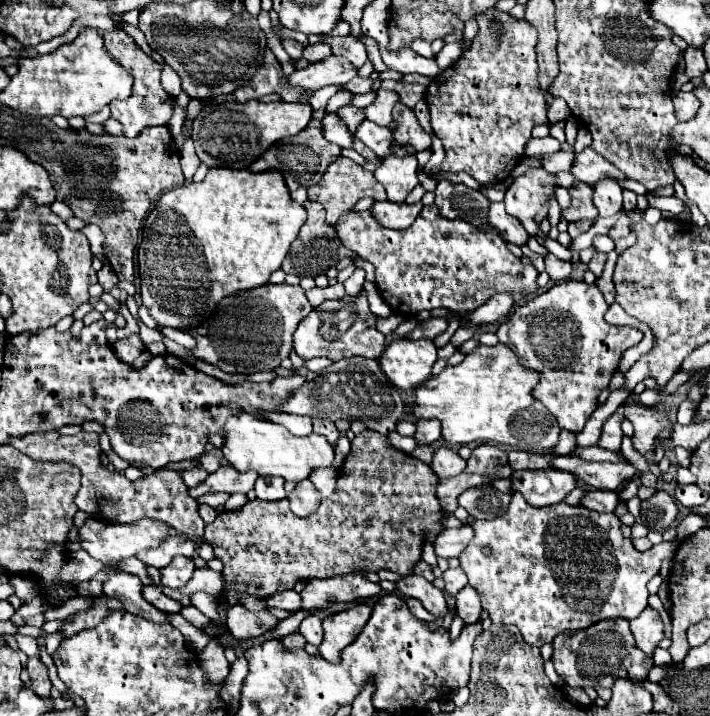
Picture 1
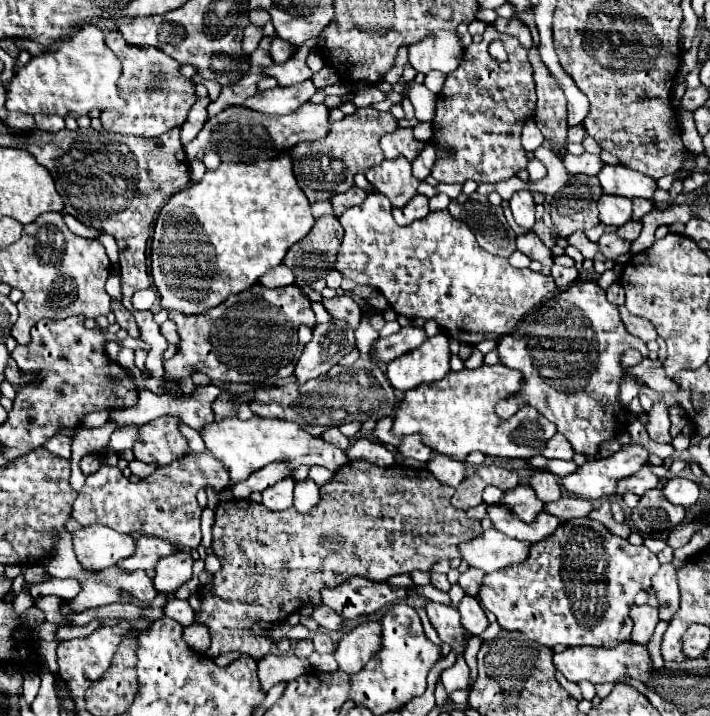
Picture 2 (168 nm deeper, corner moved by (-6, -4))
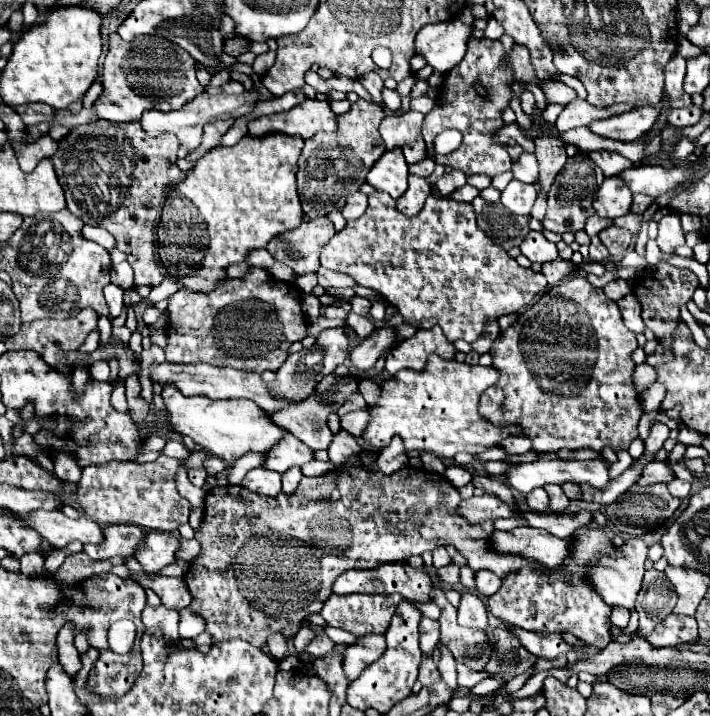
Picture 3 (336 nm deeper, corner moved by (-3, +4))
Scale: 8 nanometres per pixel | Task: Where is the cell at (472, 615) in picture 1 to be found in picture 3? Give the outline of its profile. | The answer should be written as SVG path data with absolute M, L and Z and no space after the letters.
M465 592L459 604L459 624L469 628L487 628L487 608L477 594Z

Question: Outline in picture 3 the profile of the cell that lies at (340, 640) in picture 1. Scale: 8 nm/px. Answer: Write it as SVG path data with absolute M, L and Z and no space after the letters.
M371 634L367 638L359 638L357 644L347 646L343 656L345 656L345 676L349 682L353 682L369 664L373 664L381 654L385 652L385 636L383 634Z

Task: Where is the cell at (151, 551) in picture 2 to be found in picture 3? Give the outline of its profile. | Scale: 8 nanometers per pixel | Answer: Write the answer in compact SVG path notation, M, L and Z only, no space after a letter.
M113 524L103 528L101 544L85 544L83 552L91 560L107 560L111 556L133 556L135 550L143 544L143 530L131 524Z

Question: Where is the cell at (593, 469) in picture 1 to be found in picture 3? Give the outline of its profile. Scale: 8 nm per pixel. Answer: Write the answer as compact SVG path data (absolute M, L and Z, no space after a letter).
M651 462L645 466L639 484L669 484L671 480L675 480L675 472L665 464L665 462Z

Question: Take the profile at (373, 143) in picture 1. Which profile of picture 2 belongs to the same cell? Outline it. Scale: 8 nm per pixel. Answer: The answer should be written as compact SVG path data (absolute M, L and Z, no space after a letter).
M398 128L396 132L384 134L380 138L380 148L384 150L384 156L388 160L404 156L404 158L408 158L412 162L418 156L418 152L422 150L422 146L424 146L424 142L418 142L412 136L410 128Z

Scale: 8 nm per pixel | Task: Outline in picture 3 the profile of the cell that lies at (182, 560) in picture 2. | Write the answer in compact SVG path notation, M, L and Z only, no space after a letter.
M147 532L143 538L143 546L135 550L135 560L145 568L145 572L159 572L161 568L175 562L177 548L179 540L175 534Z

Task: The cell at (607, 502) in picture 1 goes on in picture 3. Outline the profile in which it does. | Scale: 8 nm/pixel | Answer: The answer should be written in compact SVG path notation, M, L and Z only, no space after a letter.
M539 488L539 490L529 492L529 494L525 496L525 502L527 502L527 506L529 506L531 512L547 512L549 496L547 496L547 492L545 492L543 488Z

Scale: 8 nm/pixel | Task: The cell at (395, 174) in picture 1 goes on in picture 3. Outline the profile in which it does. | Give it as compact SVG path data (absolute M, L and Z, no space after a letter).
M399 148L385 152L383 158L379 158L379 162L375 162L369 170L367 182L375 190L383 190L397 200L407 190L407 164L403 152Z

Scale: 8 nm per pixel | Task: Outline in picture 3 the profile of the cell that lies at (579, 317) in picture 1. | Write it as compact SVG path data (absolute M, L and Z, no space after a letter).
M569 278L565 280L565 286L553 286L547 292L551 292L551 306L545 302L541 302L541 314L539 314L539 330L533 328L533 324L525 324L525 322L515 322L511 324L505 332L503 332L503 342L499 342L499 338L493 342L491 346L491 356L493 356L493 364L495 370L499 370L499 380L495 386L489 386L481 396L479 396L479 414L489 420L495 426L519 426L523 430L523 434L527 438L531 438L531 450L535 452L559 452L559 450L581 450L581 448L591 448L595 452L601 452L605 446L617 450L627 450L631 440L637 438L637 422L641 418L641 414L645 412L645 408L639 402L639 392L633 380L633 372L635 372L635 364L631 360L631 352L637 348L637 340L635 334L631 330L627 330L627 326L623 324L623 318L619 314L619 308L615 302L611 302L603 290L593 288L585 278Z

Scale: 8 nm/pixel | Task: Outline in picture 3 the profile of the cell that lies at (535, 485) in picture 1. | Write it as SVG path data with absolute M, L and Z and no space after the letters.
M491 494L461 500L457 512L459 512L459 516L463 516L471 524L479 524L479 522L485 522L485 520L495 520L495 518L515 516L511 506L503 504L499 498L495 498Z

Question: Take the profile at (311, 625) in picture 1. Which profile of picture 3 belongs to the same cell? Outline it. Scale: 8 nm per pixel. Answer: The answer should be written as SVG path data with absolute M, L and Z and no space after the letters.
M319 634L319 636L315 636L315 640L311 640L311 644L305 648L305 652L313 658L321 658L321 656L329 654L333 650L333 646L335 646L335 642L327 634Z

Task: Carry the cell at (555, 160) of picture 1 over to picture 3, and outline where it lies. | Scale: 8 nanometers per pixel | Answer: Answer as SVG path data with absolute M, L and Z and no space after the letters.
M601 150L601 152L591 152L589 158L603 170L603 174L605 174L607 178L621 174L621 172L627 170L627 168L633 168L633 162L627 160L627 158L623 158L623 156L617 154L617 152L605 152L605 150Z

